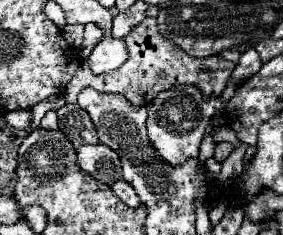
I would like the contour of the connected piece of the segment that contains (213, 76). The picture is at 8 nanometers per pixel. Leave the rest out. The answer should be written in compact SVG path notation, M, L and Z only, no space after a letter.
M145 18L139 26L135 26L127 36L127 50L129 50L129 60L105 74L93 74L85 64L75 70L71 82L67 84L65 90L65 100L69 104L77 102L77 96L83 88L95 88L99 92L113 92L113 94L123 94L131 104L135 106L147 106L159 92L169 90L171 86L197 86L205 98L209 96L221 96L221 92L227 86L227 80L235 68L233 62L223 60L221 56L209 56L209 58L191 58L179 46L163 38L157 30L157 20L155 18Z

